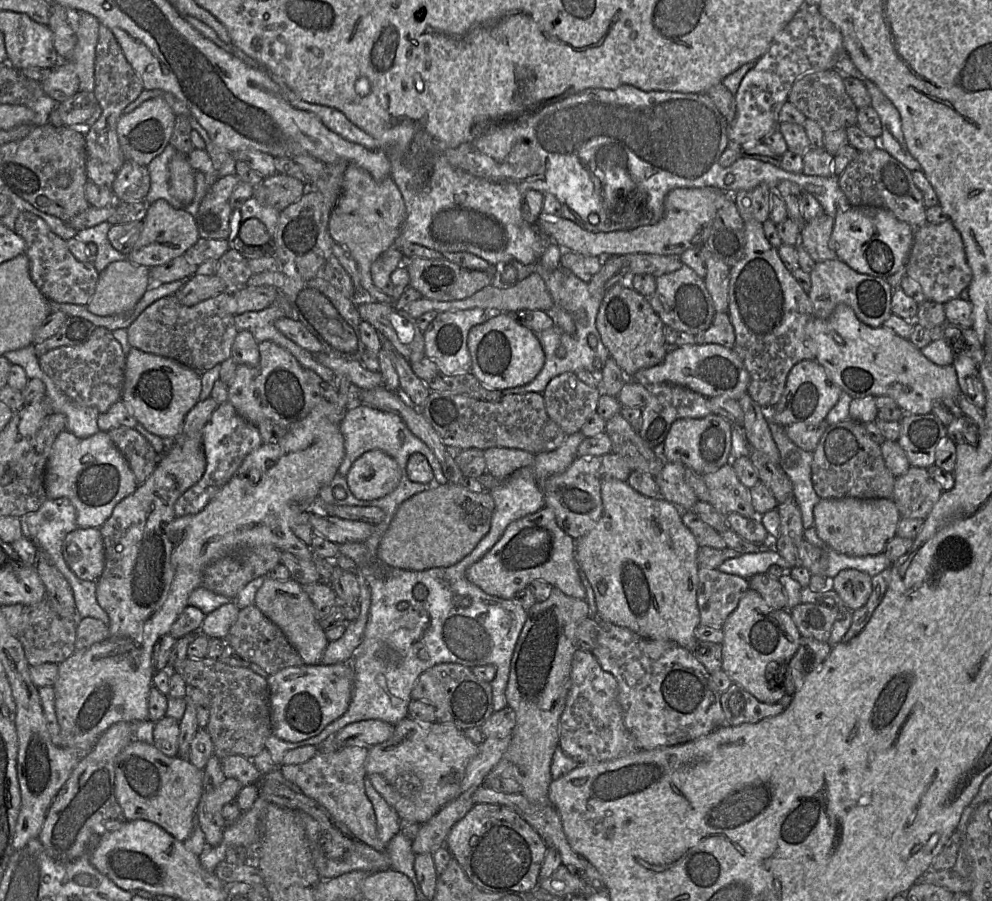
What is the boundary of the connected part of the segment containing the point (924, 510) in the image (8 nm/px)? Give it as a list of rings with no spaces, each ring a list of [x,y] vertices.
[[[910,466],[905,474],[896,478],[892,501],[901,518],[926,519],[942,492],[927,469]]]

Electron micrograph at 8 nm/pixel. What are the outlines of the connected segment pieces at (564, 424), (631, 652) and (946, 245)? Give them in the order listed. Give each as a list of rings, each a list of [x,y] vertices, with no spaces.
[[[566,372],[550,380],[543,397],[548,417],[570,436],[580,432],[587,418],[596,413],[600,392],[582,382],[574,372]]]
[[[598,619],[599,629],[597,634],[596,646],[592,654],[596,657],[602,669],[611,673],[618,682],[619,694],[618,701],[624,715],[624,724],[632,735],[637,745],[637,749],[654,749],[657,747],[673,746],[703,737],[720,726],[725,725],[725,715],[720,703],[720,695],[712,681],[712,677],[704,665],[696,658],[695,654],[677,643],[668,640],[652,640],[639,636],[628,628],[617,626]]]
[[[949,219],[941,224],[927,222],[915,232],[905,267],[906,275],[920,284],[926,301],[945,304],[958,298],[972,279],[972,270],[966,260],[962,237]]]

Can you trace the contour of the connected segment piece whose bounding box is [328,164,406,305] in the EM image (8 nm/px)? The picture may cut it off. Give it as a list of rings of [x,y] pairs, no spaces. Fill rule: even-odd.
[[[348,165],[343,178],[342,192],[332,209],[328,229],[331,238],[345,247],[356,261],[360,273],[359,286],[369,300],[395,304],[390,296],[374,285],[370,269],[381,253],[396,244],[405,218],[405,204],[392,177],[376,181],[365,169]]]

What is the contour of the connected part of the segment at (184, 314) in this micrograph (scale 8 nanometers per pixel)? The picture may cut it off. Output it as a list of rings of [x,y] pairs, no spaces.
[[[231,291],[222,292],[193,306],[185,306],[175,295],[170,295],[155,301],[135,319],[127,328],[128,342],[130,347],[173,359],[203,373],[231,357],[232,345],[239,332],[234,322],[235,316],[235,301]]]

